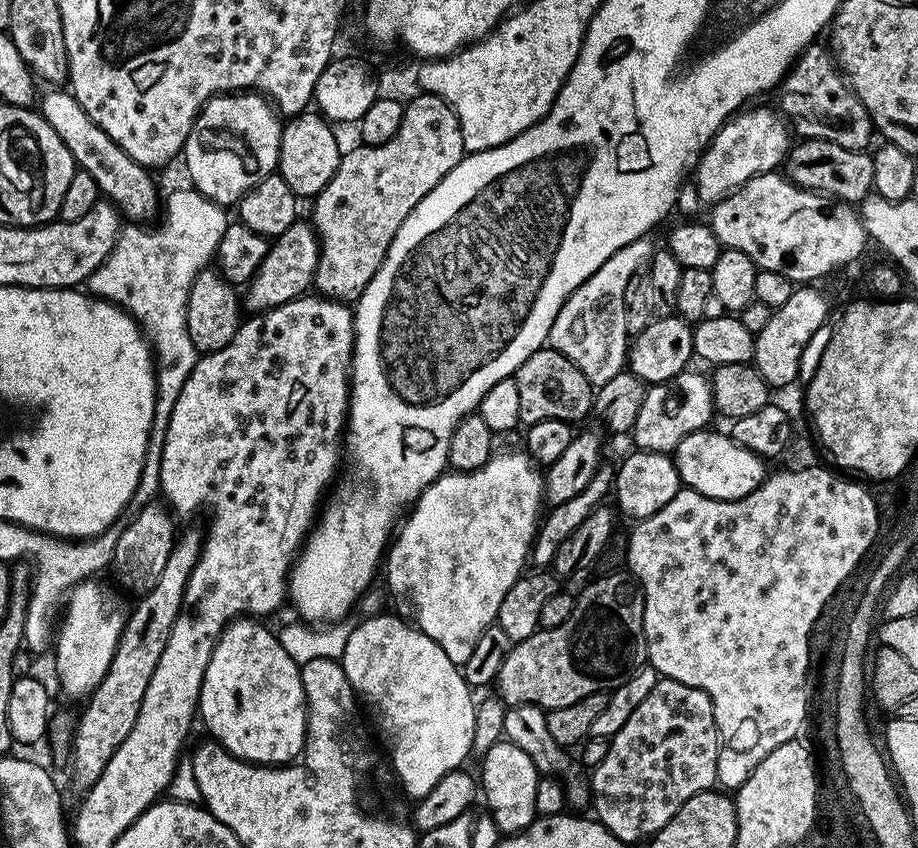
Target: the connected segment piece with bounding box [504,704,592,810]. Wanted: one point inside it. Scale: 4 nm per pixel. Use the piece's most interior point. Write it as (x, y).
(525, 725)

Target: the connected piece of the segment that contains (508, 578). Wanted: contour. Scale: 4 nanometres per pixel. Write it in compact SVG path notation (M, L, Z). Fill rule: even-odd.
M523 451L520 452L504 452L501 456L500 453L493 455L492 459L486 462L486 466L482 466L473 472L449 471L447 474L439 476L429 488L420 493L420 499L416 501L414 507L407 513L406 519L403 521L403 524L405 522L404 529L402 529L403 524L399 529L399 532L401 531L400 537L398 537L398 532L395 539L391 541L386 553L386 572L388 568L389 586L396 592L405 592L412 599L412 608L416 611L414 620L420 631L430 638L434 638L434 642L438 642L438 646L442 646L442 650L446 650L446 658L450 658L450 662L454 662L458 666L463 666L466 658L470 658L474 645L478 643L478 638L482 638L482 634L486 629L493 627L497 623L496 615L502 603L502 598L505 597L506 592L514 586L516 580L525 571L524 560L526 564L532 550L532 542L536 538L536 529L542 520L540 504L545 503L544 486L546 480L541 469Z

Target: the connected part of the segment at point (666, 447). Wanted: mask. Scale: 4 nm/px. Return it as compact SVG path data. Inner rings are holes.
M685 370L679 372L661 384L651 385L644 393L642 410L638 410L638 418L634 422L630 439L637 449L645 452L675 453L678 442L686 438L686 434L703 432L714 417L712 407L712 385L709 377L700 372Z

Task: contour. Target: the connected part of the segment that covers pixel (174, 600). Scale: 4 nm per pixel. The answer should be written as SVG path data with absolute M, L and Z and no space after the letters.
M188 528L175 537L170 558L166 558L166 566L154 590L135 601L129 611L128 621L120 631L118 646L114 650L114 658L102 678L102 682L87 697L84 713L74 726L74 735L70 749L70 765L72 764L72 784L81 790L93 788L102 778L102 770L106 770L106 762L126 742L126 734L134 730L134 722L138 718L138 710L142 706L142 698L146 694L146 686L150 678L154 678L154 666L158 666L158 658L162 658L162 650L166 650L166 642L170 642L170 630L174 630L174 622L180 613L184 601L186 582L194 570L200 557L202 532L196 528Z

